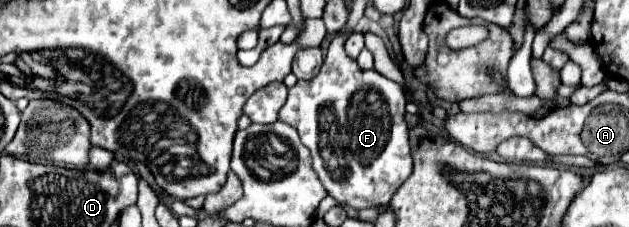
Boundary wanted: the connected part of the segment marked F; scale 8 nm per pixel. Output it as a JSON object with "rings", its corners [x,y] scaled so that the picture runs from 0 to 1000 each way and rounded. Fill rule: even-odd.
{"rings":[[[548,110],[526,181],[510,322],[494,357],[472,357],[469,383],[459,392],[456,454],[447,480],[447,533],[466,551],[475,577],[479,630],[488,639],[498,692],[498,744],[507,771],[520,850],[561,921],[583,921],[615,903],[625,850],[641,815],[641,797],[653,771],[653,648],[650,648],[650,559],[644,533],[644,410],[634,366],[609,339],[606,322],[587,304],[571,304],[568,269],[552,251],[548,233],[548,163],[561,137]]]}

